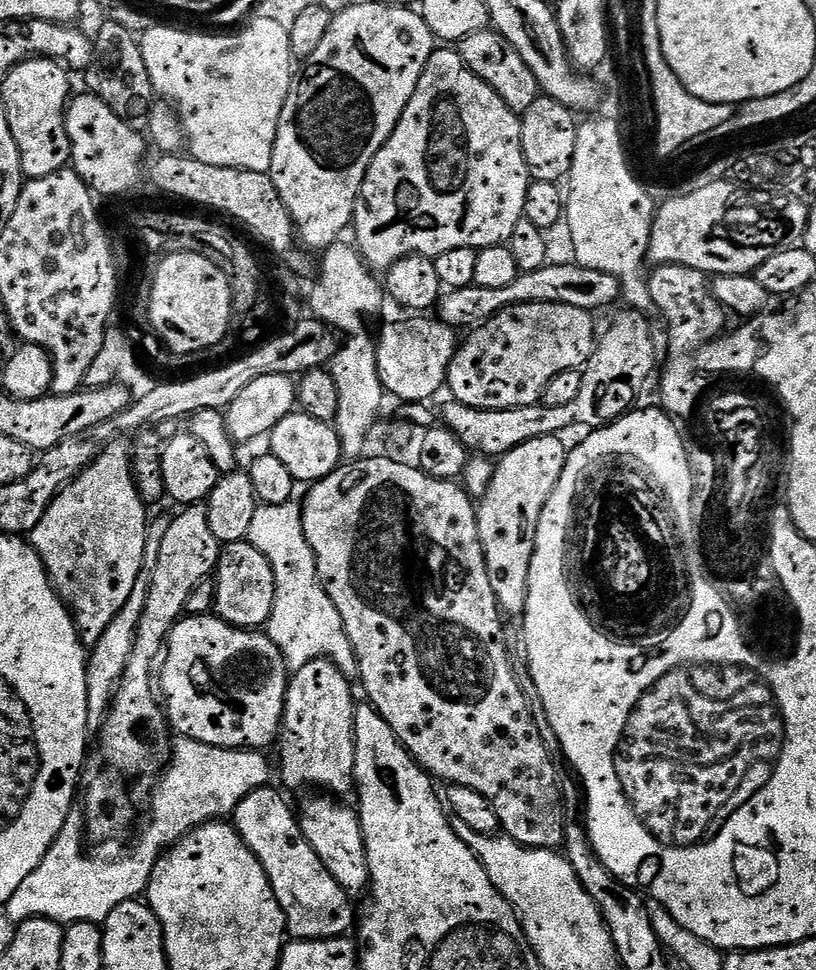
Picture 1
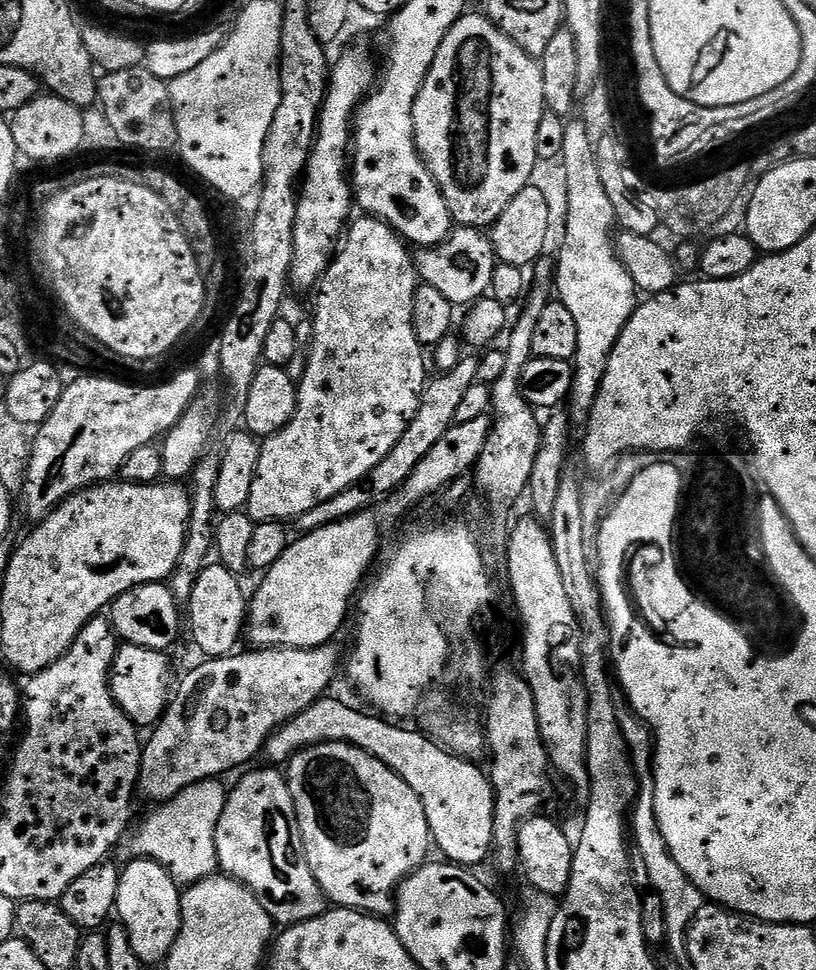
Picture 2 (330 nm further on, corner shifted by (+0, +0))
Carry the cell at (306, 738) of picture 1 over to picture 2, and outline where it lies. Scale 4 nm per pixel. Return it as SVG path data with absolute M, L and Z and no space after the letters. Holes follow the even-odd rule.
M315 744L313 748L303 748L301 752L297 752L288 761L286 775L290 786L290 794L294 798L300 836L304 839L306 862L314 874L318 886L324 891L325 897L333 905L341 908L353 908L359 912L366 912L369 916L391 917L394 912L394 893L396 889L400 887L400 883L411 872L416 871L421 864L429 859L428 848L433 847L432 835L426 822L426 810L422 810L422 802L418 798L418 794L414 794L414 790L410 790L410 786L406 786L406 782L402 782L402 778L398 778L398 774L394 770L390 770L385 764L378 762L378 758L366 754L361 748L356 748L352 744Z

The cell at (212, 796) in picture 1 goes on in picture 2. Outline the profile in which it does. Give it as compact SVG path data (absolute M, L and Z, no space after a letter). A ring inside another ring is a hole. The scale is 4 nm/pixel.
M210 779L198 781L196 785L182 790L172 800L161 803L131 833L132 853L136 858L153 860L171 874L177 884L196 884L213 875L218 868L216 835L222 810L228 801L229 789L224 788L224 780Z

